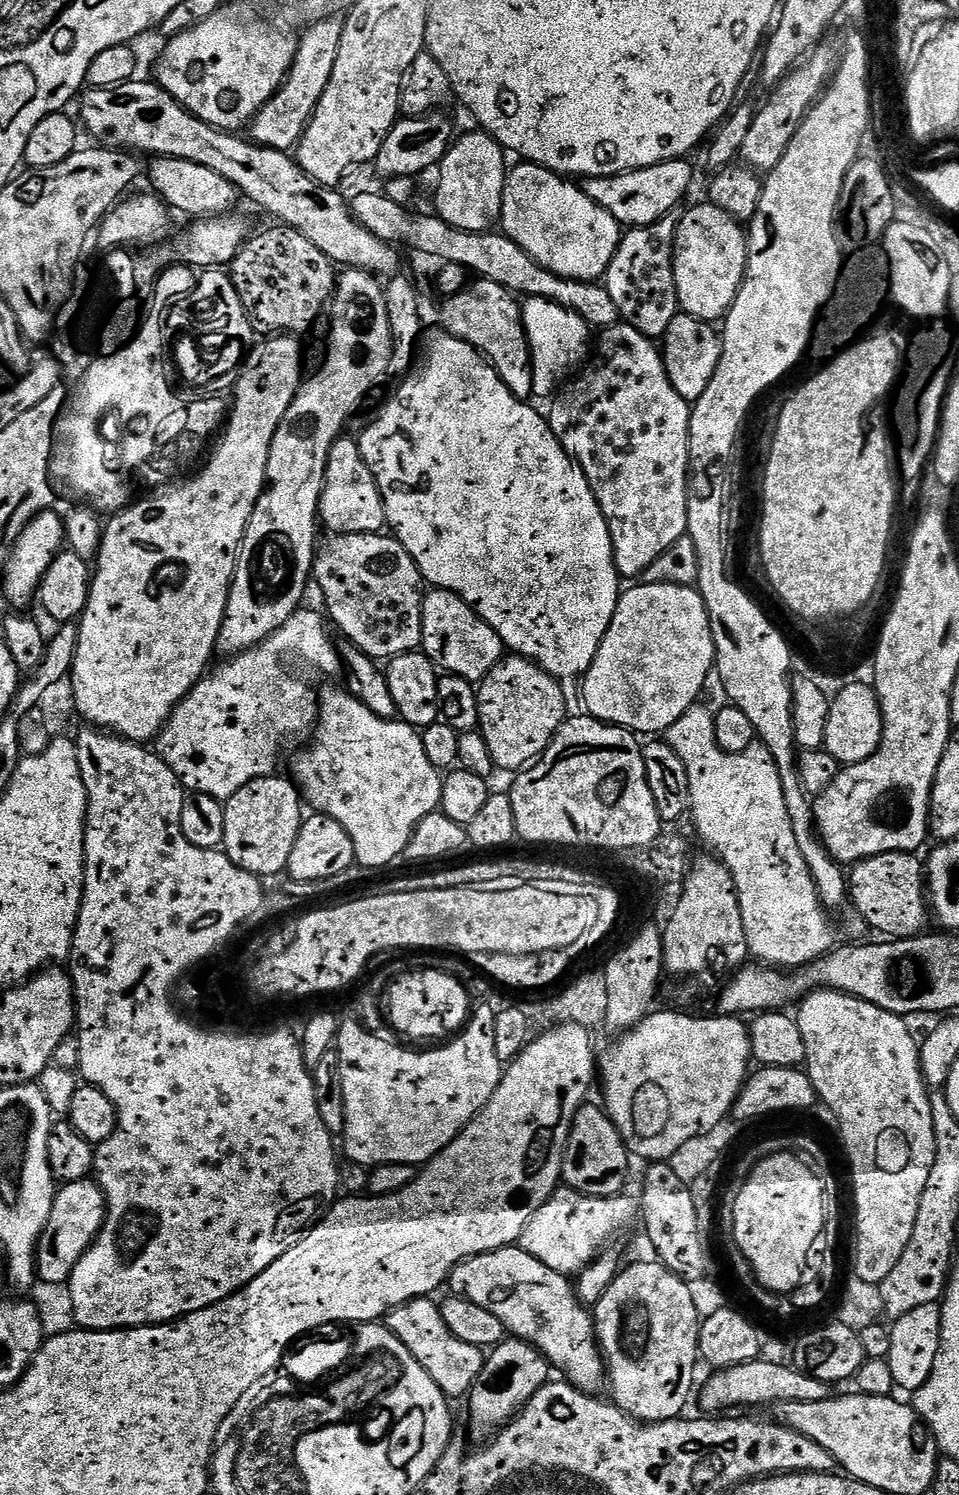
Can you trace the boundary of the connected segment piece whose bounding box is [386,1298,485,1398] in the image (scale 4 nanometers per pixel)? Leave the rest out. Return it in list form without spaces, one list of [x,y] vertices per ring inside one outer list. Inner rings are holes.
[[[432,1298],[411,1300],[389,1312],[386,1326],[414,1354],[414,1358],[438,1382],[438,1386],[449,1398],[467,1397],[484,1365],[485,1353],[478,1346],[470,1346],[470,1342],[462,1342],[462,1338],[454,1338],[450,1330],[446,1330],[446,1322],[442,1322],[439,1303]]]

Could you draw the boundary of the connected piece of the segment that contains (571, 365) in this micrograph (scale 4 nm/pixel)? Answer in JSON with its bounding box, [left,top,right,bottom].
[521,296,591,399]

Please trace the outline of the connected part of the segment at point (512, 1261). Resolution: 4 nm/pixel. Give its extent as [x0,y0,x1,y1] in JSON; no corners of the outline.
[447,1246,606,1394]

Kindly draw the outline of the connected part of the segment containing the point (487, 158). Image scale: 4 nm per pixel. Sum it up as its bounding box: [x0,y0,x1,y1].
[435,130,506,233]

